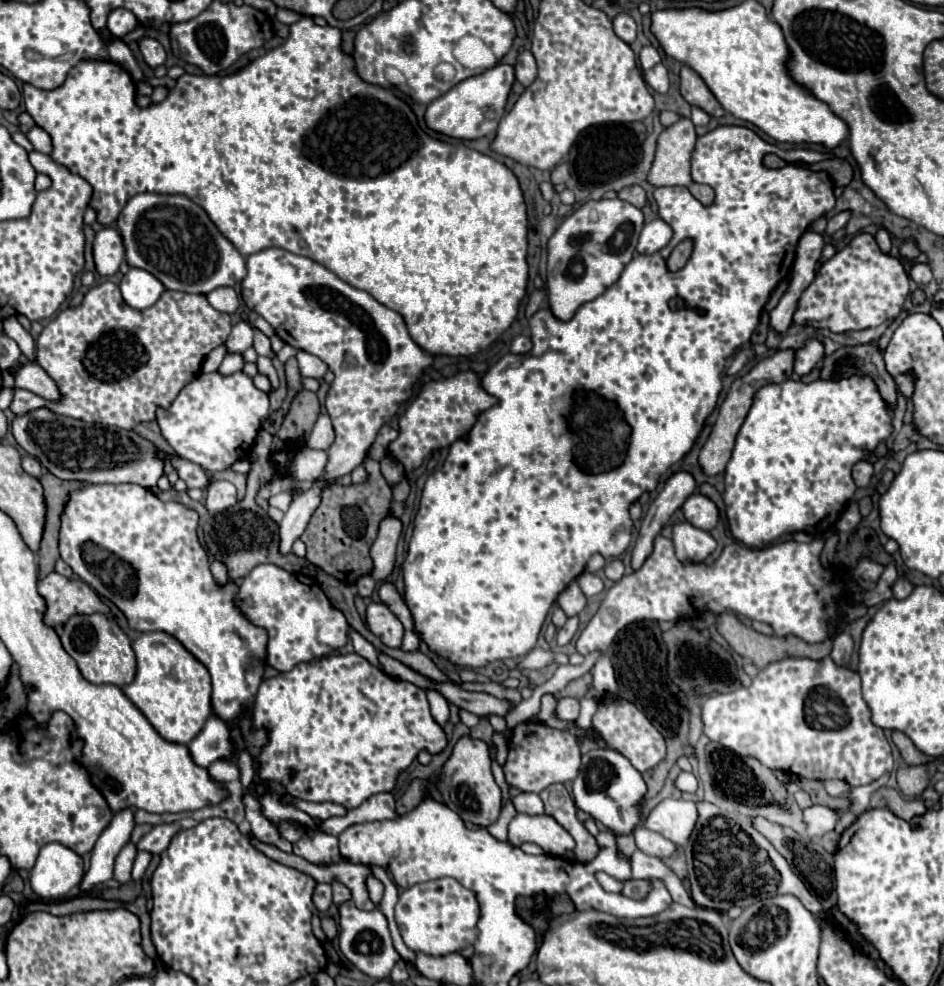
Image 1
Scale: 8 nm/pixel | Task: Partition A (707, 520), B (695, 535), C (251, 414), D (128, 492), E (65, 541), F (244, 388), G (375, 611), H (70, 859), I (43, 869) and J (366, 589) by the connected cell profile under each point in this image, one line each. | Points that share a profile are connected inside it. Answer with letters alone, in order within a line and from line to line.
A
B
C F
D E
G
H I
J

